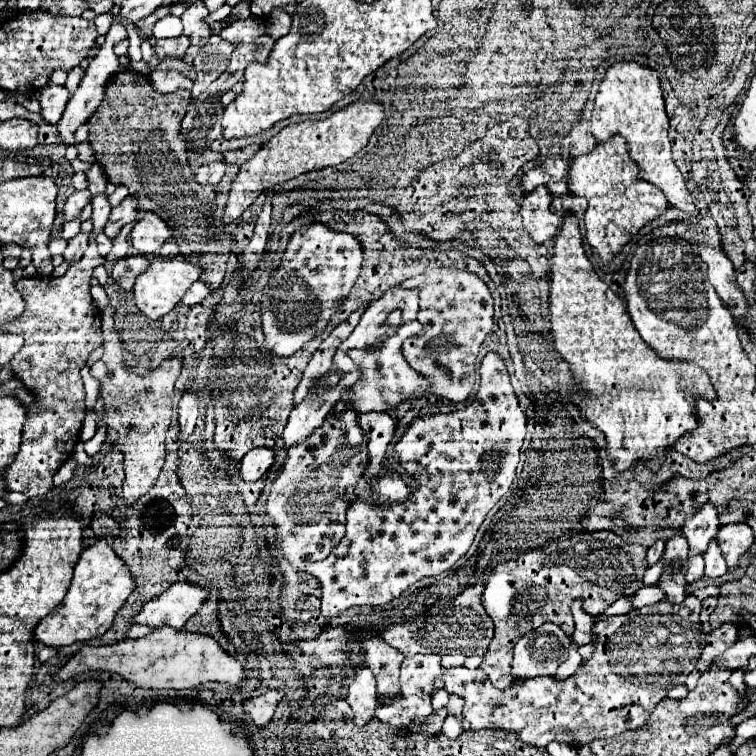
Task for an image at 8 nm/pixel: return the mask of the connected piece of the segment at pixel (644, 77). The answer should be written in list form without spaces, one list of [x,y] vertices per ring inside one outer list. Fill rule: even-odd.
[[[623,60],[607,68],[603,82],[599,84],[599,92],[595,96],[593,116],[591,116],[591,132],[597,138],[597,142],[607,140],[613,134],[621,134],[627,140],[631,158],[639,164],[641,174],[639,178],[655,184],[659,190],[665,192],[671,206],[693,212],[693,200],[685,186],[685,180],[679,170],[673,170],[671,160],[671,142],[667,138],[669,118],[665,114],[665,102],[663,102],[663,88],[659,72],[641,66],[635,60]]]

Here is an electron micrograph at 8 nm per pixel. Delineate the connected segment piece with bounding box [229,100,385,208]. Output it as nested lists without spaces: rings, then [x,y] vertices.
[[[357,100],[343,110],[333,112],[329,118],[323,120],[303,120],[299,124],[285,126],[279,134],[275,134],[263,148],[255,152],[253,158],[249,158],[237,178],[231,184],[229,200],[237,202],[239,198],[245,198],[245,208],[253,204],[253,200],[265,192],[277,186],[279,182],[285,182],[289,178],[295,178],[301,172],[319,170],[325,166],[335,166],[353,154],[357,154],[371,138],[375,128],[383,122],[383,106],[375,100]]]

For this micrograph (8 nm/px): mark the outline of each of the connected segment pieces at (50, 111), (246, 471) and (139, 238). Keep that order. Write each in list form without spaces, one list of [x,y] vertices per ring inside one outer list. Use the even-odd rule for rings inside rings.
[[[47,84],[39,88],[39,104],[41,104],[41,116],[47,124],[57,124],[61,120],[61,114],[65,110],[67,100],[71,94],[65,90],[65,86]]]
[[[253,448],[239,460],[239,474],[241,480],[253,482],[265,476],[269,466],[273,464],[273,450],[271,448]]]
[[[145,212],[131,230],[131,244],[139,254],[159,254],[159,248],[167,238],[169,226],[155,212]]]

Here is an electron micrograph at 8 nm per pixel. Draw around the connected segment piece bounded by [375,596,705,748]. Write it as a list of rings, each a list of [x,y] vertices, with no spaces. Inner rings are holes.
[[[687,596],[681,604],[661,600],[657,604],[643,606],[641,610],[631,610],[629,614],[623,616],[607,616],[603,620],[597,620],[593,622],[591,628],[591,640],[593,640],[591,658],[583,660],[573,676],[565,680],[559,680],[555,676],[535,676],[535,678],[525,678],[523,682],[515,680],[505,690],[497,690],[489,682],[489,678],[485,678],[485,672],[481,668],[475,670],[469,670],[465,666],[443,668],[439,654],[415,654],[405,658],[401,664],[401,696],[391,704],[381,704],[379,708],[375,708],[375,718],[379,722],[397,728],[405,728],[413,720],[422,722],[433,711],[431,684],[433,680],[441,678],[449,694],[457,694],[465,700],[463,718],[471,724],[471,730],[481,730],[481,728],[505,730],[505,732],[509,730],[515,732],[519,740],[537,748],[545,748],[549,742],[583,746],[597,738],[613,738],[629,728],[645,726],[657,702],[661,702],[673,686],[685,684],[685,678],[689,676],[689,672],[697,664],[697,658],[701,656],[701,642],[705,642],[699,612],[701,612],[701,600],[695,596]]]

